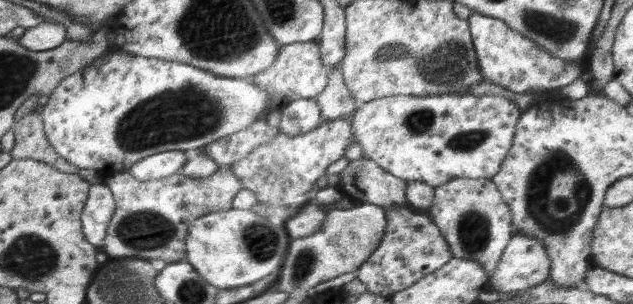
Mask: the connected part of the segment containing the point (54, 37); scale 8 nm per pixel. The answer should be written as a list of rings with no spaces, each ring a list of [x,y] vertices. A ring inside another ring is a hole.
[[[50,22],[25,28],[24,34],[16,40],[30,51],[46,51],[68,41],[66,29],[60,24]]]

